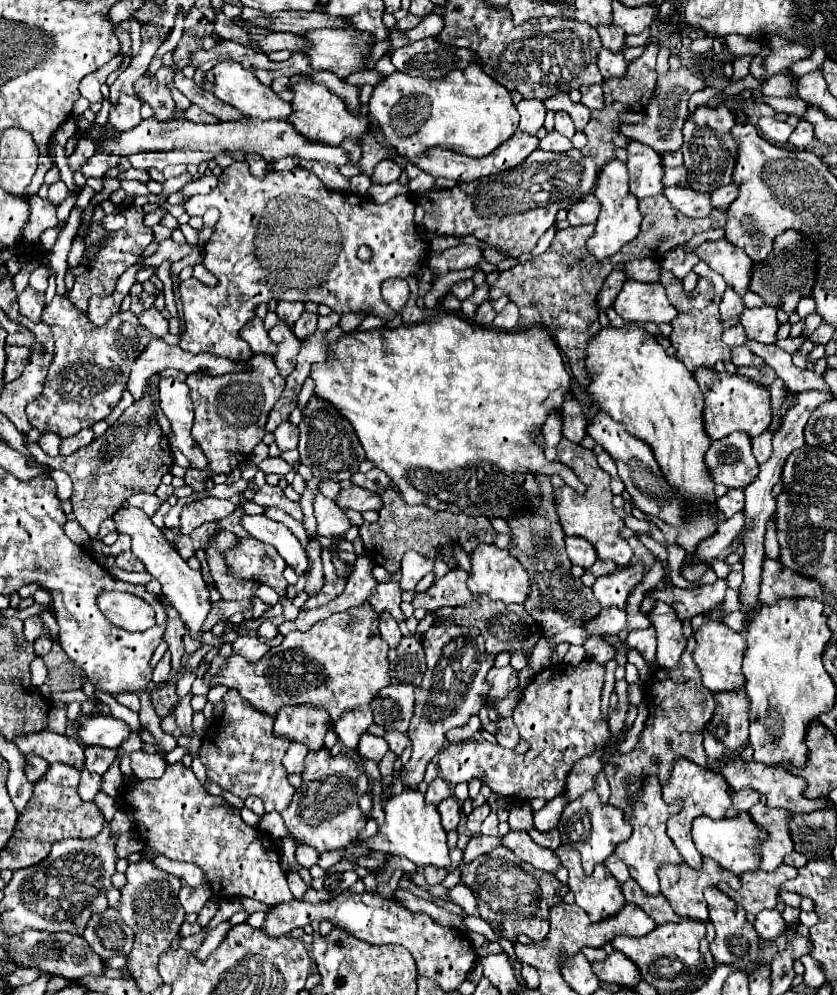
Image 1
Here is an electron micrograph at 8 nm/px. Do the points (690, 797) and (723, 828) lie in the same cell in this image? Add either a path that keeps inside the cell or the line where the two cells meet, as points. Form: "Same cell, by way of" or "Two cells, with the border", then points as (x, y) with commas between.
Two cells, with the border (703, 858), (702, 853), (698, 851), (694, 843), (691, 832), (694, 819), (701, 816), (717, 820), (727, 818)

